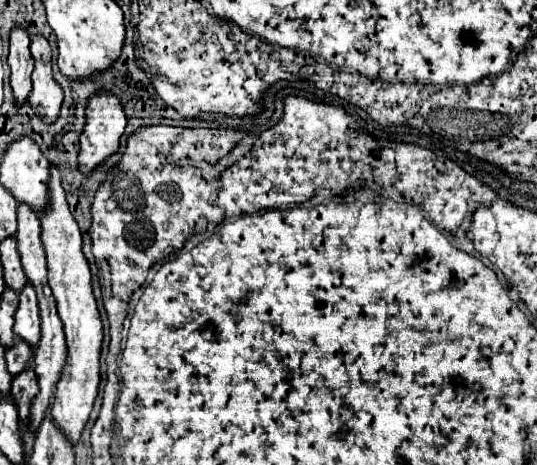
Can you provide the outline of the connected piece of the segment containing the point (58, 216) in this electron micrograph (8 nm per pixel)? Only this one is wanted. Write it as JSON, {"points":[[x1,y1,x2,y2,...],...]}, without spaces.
{"points":[[52,166,50,170,50,208,46,214,40,216,42,224,42,242,48,256,48,280,52,294,58,302,58,314,64,322,64,334,66,334,66,348,68,358,62,368,62,376,56,384,56,394,52,402,52,418,56,420,58,428,66,434,66,438,76,444,84,424,88,422,94,398,98,394,98,382,100,382,100,344,102,344,102,322,96,308,96,300,92,294,92,276,88,260,82,254,82,234,74,220,74,216,68,210,68,202,60,184,60,174]]}

